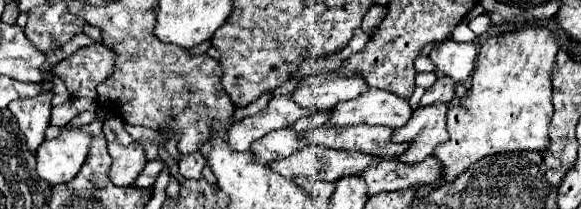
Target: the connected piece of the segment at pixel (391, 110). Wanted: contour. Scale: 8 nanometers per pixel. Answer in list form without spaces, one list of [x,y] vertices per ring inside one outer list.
[[[369,89],[357,99],[337,103],[333,107],[331,119],[327,125],[331,127],[345,127],[345,125],[389,125],[389,127],[403,127],[411,119],[411,105],[409,99],[403,99],[391,91],[383,89]]]

